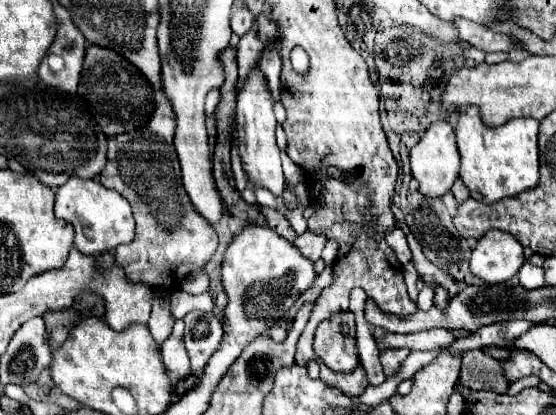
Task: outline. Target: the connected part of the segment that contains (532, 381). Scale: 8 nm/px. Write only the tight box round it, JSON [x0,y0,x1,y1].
[508,375,540,395]

